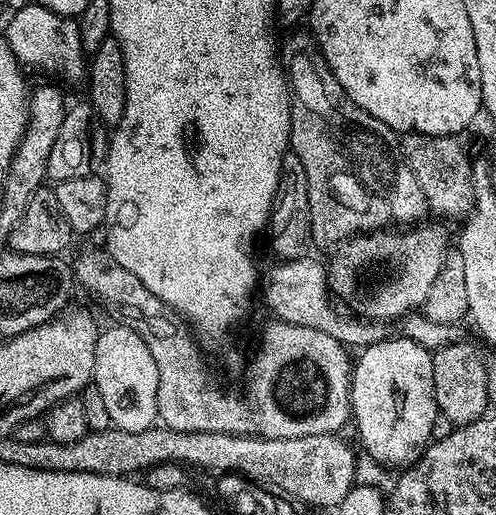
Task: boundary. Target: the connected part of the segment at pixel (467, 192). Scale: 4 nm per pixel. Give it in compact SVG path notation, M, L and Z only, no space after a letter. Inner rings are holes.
M406 133L401 136L402 158L416 173L420 189L424 189L427 208L440 215L461 220L474 207L474 165L472 155L462 148L461 138L453 135L420 135Z

